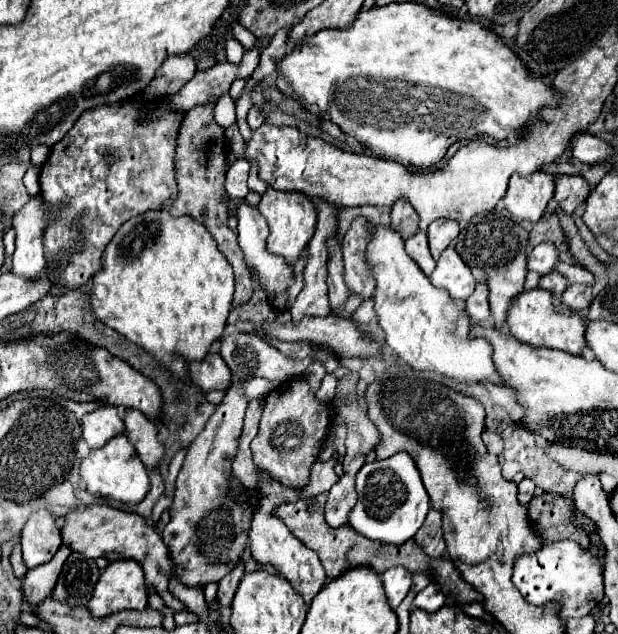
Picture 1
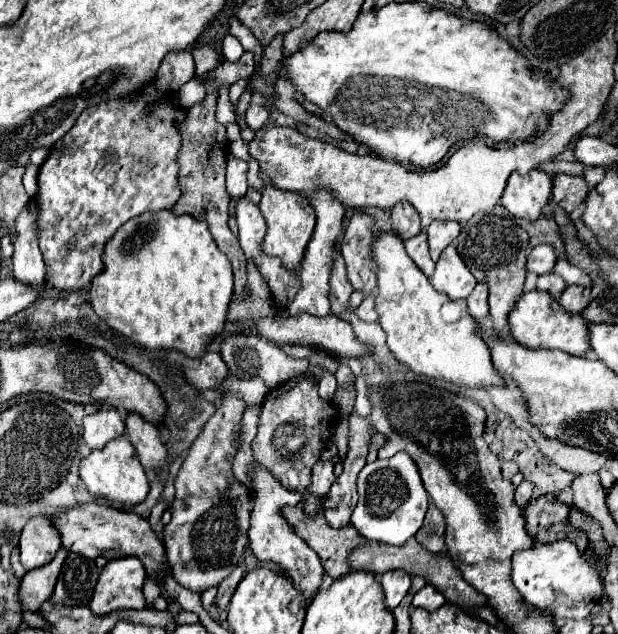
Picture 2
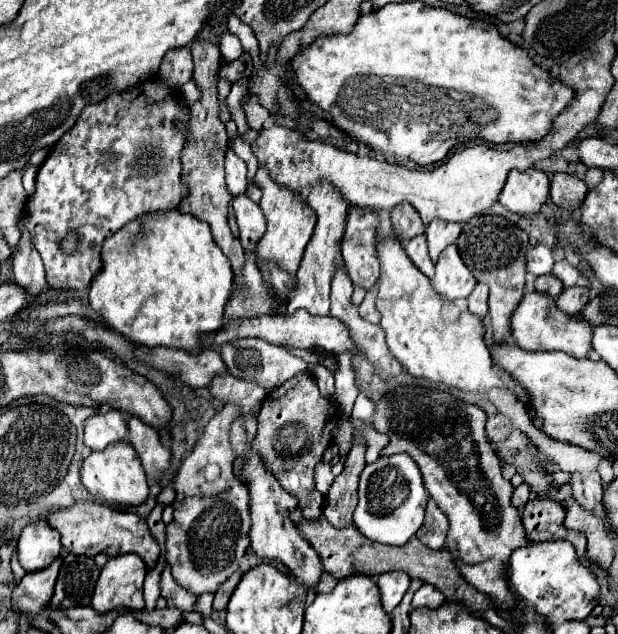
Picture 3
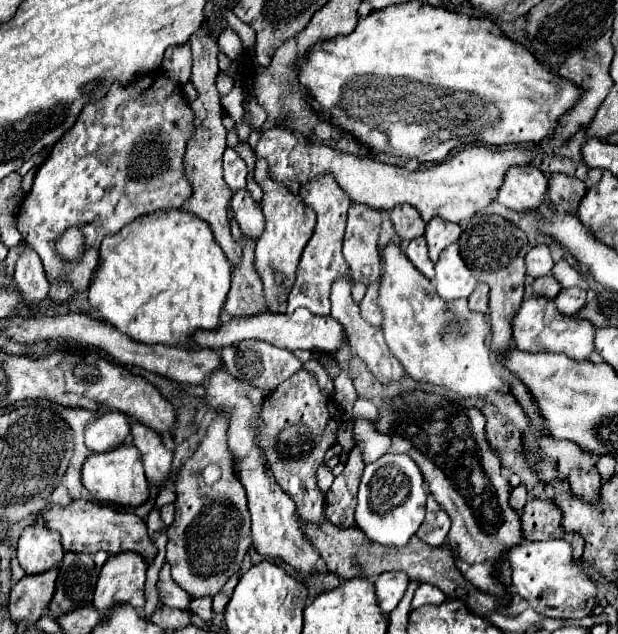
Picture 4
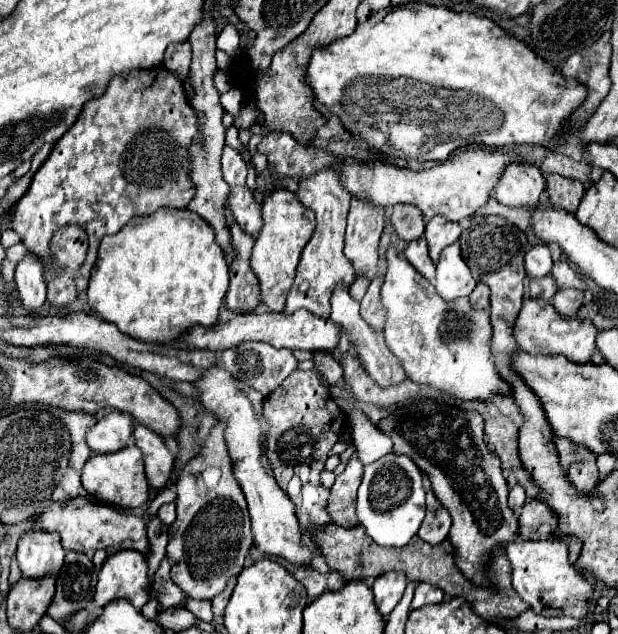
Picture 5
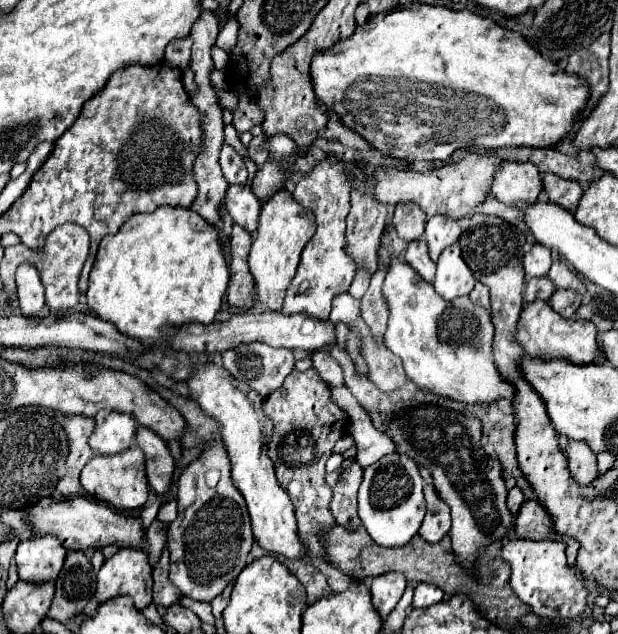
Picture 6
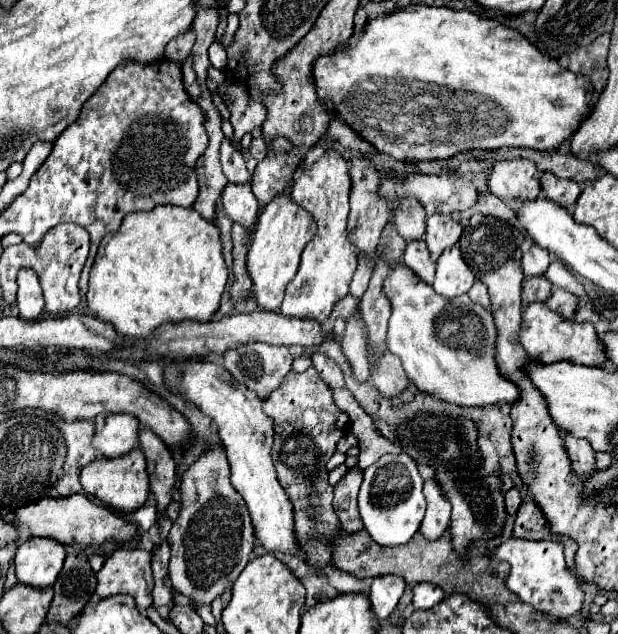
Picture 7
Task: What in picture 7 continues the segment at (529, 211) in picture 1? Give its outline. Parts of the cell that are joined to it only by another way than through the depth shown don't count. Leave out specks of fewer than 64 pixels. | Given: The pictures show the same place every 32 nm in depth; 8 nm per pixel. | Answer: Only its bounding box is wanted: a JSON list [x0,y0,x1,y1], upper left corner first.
[488,160,540,202]

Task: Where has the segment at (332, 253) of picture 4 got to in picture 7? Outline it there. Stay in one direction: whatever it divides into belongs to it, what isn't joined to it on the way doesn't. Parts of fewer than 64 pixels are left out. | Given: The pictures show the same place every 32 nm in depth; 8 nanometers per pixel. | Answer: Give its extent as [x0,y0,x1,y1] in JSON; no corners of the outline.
[282,150,356,322]

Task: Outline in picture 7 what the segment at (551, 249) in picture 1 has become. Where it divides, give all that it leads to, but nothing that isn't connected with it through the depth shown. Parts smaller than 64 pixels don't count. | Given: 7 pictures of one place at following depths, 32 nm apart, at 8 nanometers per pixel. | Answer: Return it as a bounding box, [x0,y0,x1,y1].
[522,244,550,278]

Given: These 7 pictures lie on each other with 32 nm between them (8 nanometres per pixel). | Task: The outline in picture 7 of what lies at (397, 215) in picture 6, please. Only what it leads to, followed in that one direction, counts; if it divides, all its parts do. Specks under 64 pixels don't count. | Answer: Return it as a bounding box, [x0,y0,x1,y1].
[394,198,426,242]

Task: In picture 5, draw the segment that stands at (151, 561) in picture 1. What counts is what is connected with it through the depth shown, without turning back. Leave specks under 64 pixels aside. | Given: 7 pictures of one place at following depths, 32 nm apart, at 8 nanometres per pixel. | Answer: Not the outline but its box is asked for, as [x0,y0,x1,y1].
[40,498,150,556]

